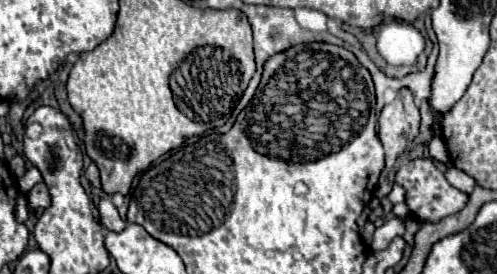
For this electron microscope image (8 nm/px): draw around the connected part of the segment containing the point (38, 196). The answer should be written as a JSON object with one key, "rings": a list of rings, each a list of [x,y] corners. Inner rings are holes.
{"rings":[[[44,182],[36,184],[30,192],[28,192],[28,208],[30,210],[44,210],[50,206],[50,196],[48,196],[48,188]]]}

